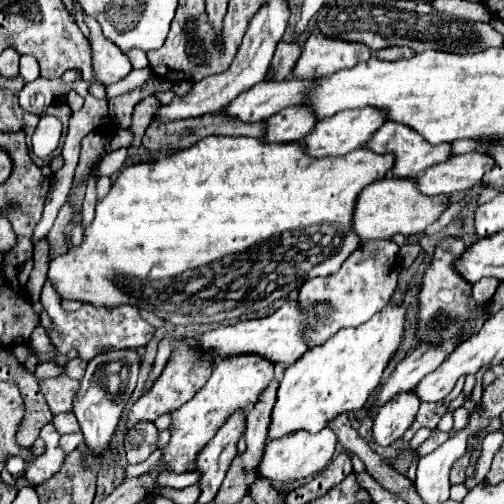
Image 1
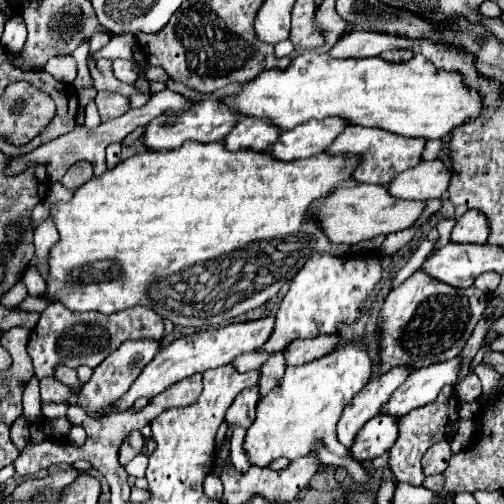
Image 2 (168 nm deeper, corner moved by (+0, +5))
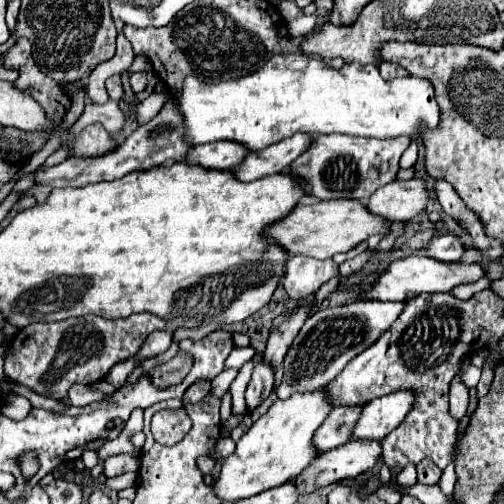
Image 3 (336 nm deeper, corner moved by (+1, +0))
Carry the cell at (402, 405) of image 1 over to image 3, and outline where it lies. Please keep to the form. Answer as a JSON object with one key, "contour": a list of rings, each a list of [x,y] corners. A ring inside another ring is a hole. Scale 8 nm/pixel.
{"contour":[[[345,443],[337,449],[319,453],[311,465],[295,477],[295,487],[299,495],[309,495],[321,487],[369,471],[379,457],[379,443]]]}

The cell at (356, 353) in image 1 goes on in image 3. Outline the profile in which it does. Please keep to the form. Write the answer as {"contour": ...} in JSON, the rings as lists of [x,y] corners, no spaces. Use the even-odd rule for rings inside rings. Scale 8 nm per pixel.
{"contour":[[[325,389],[291,395],[291,399],[285,401],[275,401],[269,411],[257,419],[251,429],[237,441],[235,453],[223,461],[223,469],[213,483],[213,495],[219,501],[235,503],[295,479],[295,475],[299,475],[299,471],[303,471],[303,467],[315,459],[317,451],[311,447],[311,435],[331,409],[333,407],[327,403]]]}

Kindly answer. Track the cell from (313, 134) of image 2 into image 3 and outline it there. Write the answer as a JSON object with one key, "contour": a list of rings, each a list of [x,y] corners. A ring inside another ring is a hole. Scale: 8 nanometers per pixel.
{"contour":[[[293,135],[291,139],[283,139],[263,151],[249,153],[231,173],[239,181],[255,181],[267,175],[285,173],[287,167],[307,149],[307,143],[311,143],[309,135]]]}

